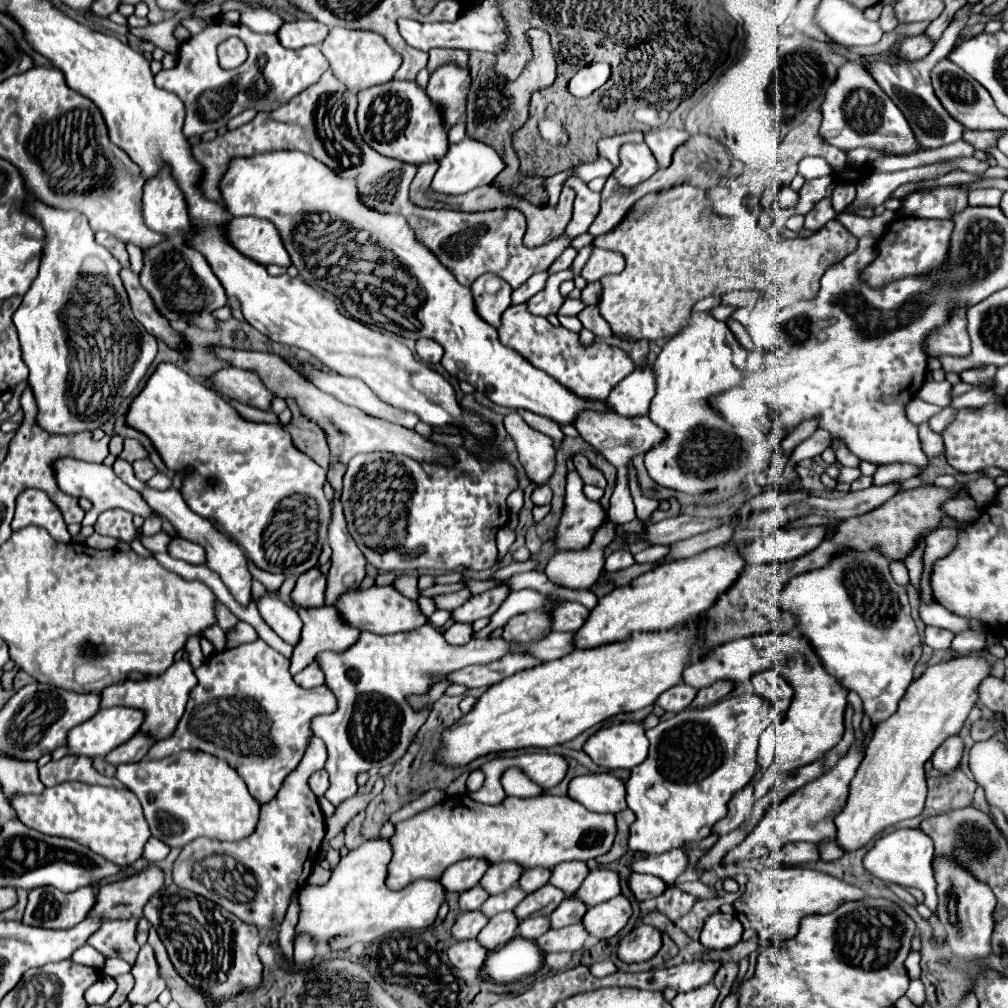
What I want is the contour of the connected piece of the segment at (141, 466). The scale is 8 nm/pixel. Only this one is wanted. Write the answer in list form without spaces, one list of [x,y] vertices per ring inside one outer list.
[[[143,458],[143,460],[135,460],[133,462],[133,470],[135,470],[135,476],[139,478],[139,480],[143,480],[143,482],[147,482],[151,476],[155,476],[155,466],[147,460],[147,458]]]

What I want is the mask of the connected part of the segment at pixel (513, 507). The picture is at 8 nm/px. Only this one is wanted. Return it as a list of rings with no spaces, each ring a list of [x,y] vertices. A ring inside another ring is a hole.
[[[513,490],[509,494],[509,498],[507,498],[507,506],[509,506],[509,510],[513,514],[517,514],[521,510],[521,506],[523,506],[523,490]]]

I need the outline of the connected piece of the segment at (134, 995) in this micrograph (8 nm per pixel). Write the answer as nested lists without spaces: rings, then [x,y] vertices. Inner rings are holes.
[[[149,944],[141,946],[137,960],[131,968],[131,974],[135,978],[135,986],[129,992],[127,1000],[133,1004],[151,1004],[157,1000],[157,996],[165,990],[165,982],[157,972],[157,962],[153,956],[153,948]]]

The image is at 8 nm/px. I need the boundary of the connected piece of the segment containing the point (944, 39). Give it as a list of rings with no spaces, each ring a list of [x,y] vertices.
[[[966,3],[961,9],[959,9],[954,17],[954,20],[947,30],[943,32],[943,36],[935,42],[935,48],[929,52],[929,56],[925,56],[923,60],[917,60],[917,62],[905,62],[899,58],[899,48],[901,48],[901,42],[907,38],[905,34],[899,34],[893,48],[887,50],[887,52],[881,52],[877,56],[877,60],[867,60],[863,62],[863,66],[867,66],[867,72],[871,72],[873,80],[879,82],[879,86],[883,88],[883,92],[899,106],[899,110],[905,114],[905,118],[909,120],[915,136],[917,136],[917,142],[921,142],[921,146],[925,146],[925,150],[929,148],[939,148],[939,146],[945,146],[945,144],[953,144],[957,142],[961,136],[963,136],[963,126],[959,122],[955,122],[951,116],[947,116],[945,108],[941,106],[941,102],[937,100],[937,96],[933,94],[933,88],[931,88],[931,78],[929,78],[929,72],[933,70],[933,66],[945,58],[951,48],[955,46],[955,40],[959,36],[959,32],[965,27],[968,19],[971,16],[970,9],[974,4]]]

